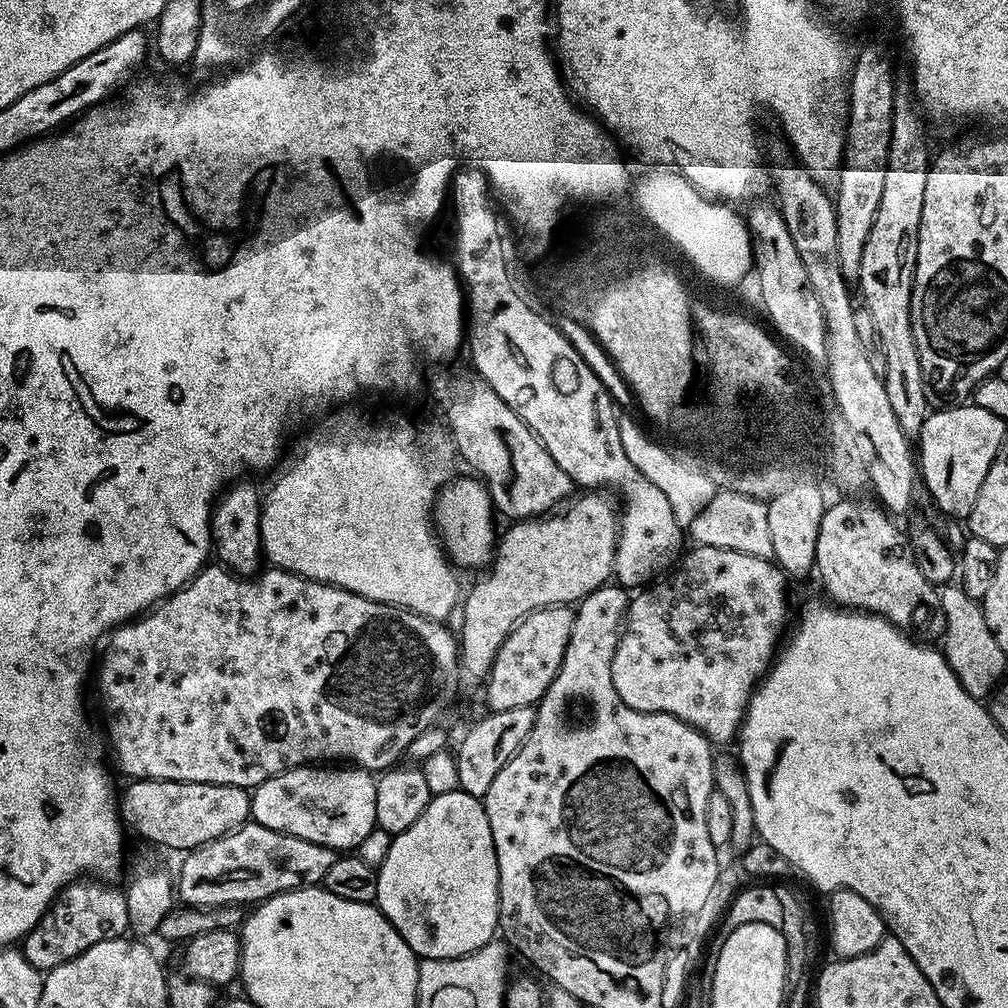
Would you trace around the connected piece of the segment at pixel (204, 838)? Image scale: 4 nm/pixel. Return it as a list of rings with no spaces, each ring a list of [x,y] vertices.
[[[133,779],[128,789],[122,792],[122,816],[127,827],[132,828],[144,840],[150,843],[165,844],[168,848],[177,848],[180,854],[187,854],[193,848],[214,842],[243,824],[249,823],[252,814],[252,797],[249,789],[238,786],[222,786],[210,782],[174,782],[173,780]]]

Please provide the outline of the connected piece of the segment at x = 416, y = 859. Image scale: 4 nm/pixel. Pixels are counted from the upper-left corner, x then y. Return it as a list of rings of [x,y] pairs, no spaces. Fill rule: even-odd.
[[[459,790],[444,793],[441,796],[433,796],[426,806],[426,810],[402,834],[392,837],[392,845],[386,854],[386,858],[380,864],[376,877],[378,878],[378,894],[375,905],[386,919],[395,926],[398,934],[411,946],[417,957],[425,960],[445,960],[446,958],[458,958],[486,946],[494,939],[498,932],[500,922],[500,875],[498,874],[498,858],[494,850],[494,834],[490,830],[490,818],[486,818],[484,801],[479,796],[471,796]]]

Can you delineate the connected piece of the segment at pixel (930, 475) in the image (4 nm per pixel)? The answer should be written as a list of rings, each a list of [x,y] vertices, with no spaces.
[[[964,402],[959,406],[944,406],[933,411],[928,421],[922,426],[918,443],[918,469],[922,484],[928,487],[932,500],[945,512],[948,518],[966,518],[978,498],[978,490],[982,490],[982,482],[998,454],[1000,444],[1006,438],[1006,421],[998,418],[998,414],[990,414],[990,410],[977,408],[975,403]]]

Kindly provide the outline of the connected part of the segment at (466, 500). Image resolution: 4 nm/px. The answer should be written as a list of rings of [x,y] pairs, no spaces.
[[[479,479],[452,480],[439,489],[434,501],[434,528],[451,563],[457,569],[480,568],[491,561],[494,545],[498,540],[498,528],[492,525],[494,509],[488,490]]]

